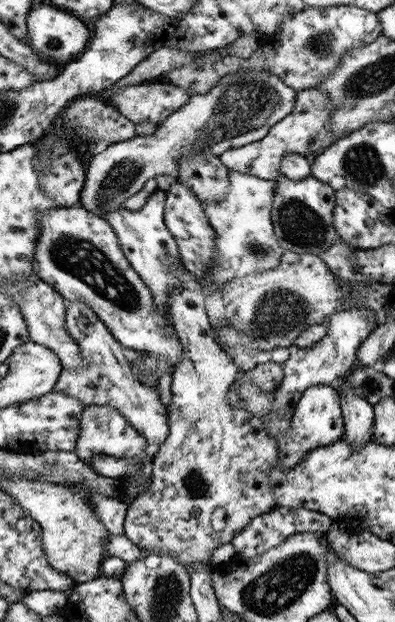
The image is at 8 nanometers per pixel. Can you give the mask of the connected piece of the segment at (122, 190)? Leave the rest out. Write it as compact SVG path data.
M267 70L229 74L219 80L208 94L194 93L184 106L176 109L150 136L139 134L124 142L112 143L86 164L81 205L100 218L107 218L124 201L134 197L147 180L158 174L178 174L177 164L184 155L212 154L237 149L256 142L270 128L286 118L295 107L297 92Z

